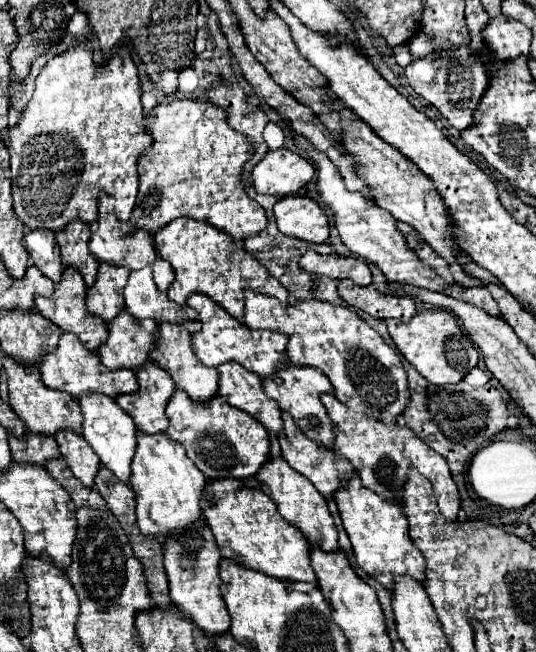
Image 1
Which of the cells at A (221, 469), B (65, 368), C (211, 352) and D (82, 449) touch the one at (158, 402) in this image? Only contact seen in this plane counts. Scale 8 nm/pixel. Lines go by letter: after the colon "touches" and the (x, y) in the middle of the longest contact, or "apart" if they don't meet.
A: touches (165, 409)
B: touches (130, 393)
C: apart
D: apart

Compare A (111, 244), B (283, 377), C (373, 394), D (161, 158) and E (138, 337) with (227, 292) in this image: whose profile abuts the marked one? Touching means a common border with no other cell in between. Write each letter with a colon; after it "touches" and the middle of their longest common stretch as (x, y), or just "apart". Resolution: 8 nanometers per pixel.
A: touches (165, 260)
B: apart
C: touches (262, 293)
D: touches (201, 222)
E: apart

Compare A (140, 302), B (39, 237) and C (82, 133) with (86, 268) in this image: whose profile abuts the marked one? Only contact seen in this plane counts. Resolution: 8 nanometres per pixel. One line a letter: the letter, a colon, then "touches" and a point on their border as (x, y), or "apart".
A: apart
B: touches (59, 250)
C: touches (73, 221)

